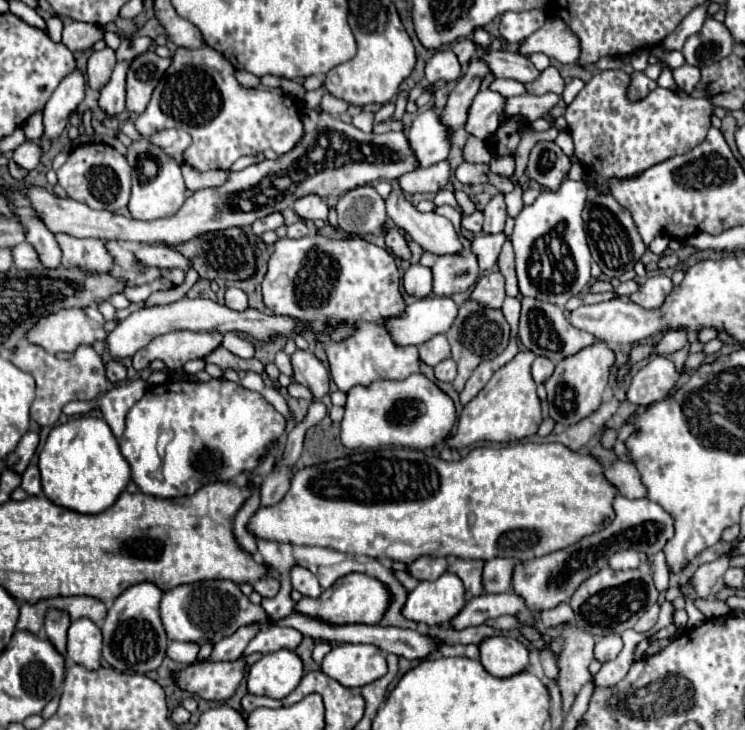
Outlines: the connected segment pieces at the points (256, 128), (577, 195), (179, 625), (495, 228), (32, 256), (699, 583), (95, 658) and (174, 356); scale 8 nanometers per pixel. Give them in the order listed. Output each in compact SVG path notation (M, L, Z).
M212 47L200 51L176 51L172 65L156 85L152 99L142 115L136 117L136 129L152 135L160 127L184 129L192 137L192 145L184 151L184 163L198 171L230 169L242 155L256 155L272 149L288 153L300 139L300 105L282 91L246 89L234 79L234 67Z
M566 179L558 193L542 191L538 199L516 217L512 245L520 293L564 309L566 301L590 283L590 249L586 241L582 209L586 205L586 183Z
M224 579L180 585L172 591L166 591L160 601L160 617L170 641L192 643L218 643L222 637L232 635L238 627L266 619L260 605L252 605L236 583Z
M496 195L484 209L484 233L502 233L506 217L504 195Z
M26 241L16 245L12 249L12 255L14 255L14 265L20 267L20 269L36 269L36 267L40 267L40 259L38 259L34 247L30 243L26 243Z
M718 557L716 561L712 563L706 563L702 567L698 567L698 571L694 573L696 577L696 591L700 597L710 597L712 593L712 587L724 577L728 569L728 557Z
M76 619L68 629L68 659L90 671L100 667L102 633L90 619Z
M174 331L156 337L148 347L134 353L134 369L144 371L152 361L162 359L168 369L178 371L186 361L204 359L216 347L222 345L220 333L194 333L194 331Z

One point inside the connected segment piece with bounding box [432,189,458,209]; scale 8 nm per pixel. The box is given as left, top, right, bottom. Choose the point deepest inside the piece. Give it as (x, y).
(443, 196)

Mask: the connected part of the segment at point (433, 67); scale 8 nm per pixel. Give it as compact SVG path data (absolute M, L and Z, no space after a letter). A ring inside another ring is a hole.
M436 51L426 63L426 83L432 87L438 81L454 81L460 77L460 63L452 51Z

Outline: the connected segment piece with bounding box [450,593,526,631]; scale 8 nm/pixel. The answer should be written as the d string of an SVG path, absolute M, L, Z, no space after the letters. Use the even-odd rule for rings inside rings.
M512 593L504 595L478 595L478 597L468 597L464 609L450 619L452 629L466 629L474 625L482 625L486 619L494 619L500 615L514 615L514 613L526 613L524 601L516 599Z

